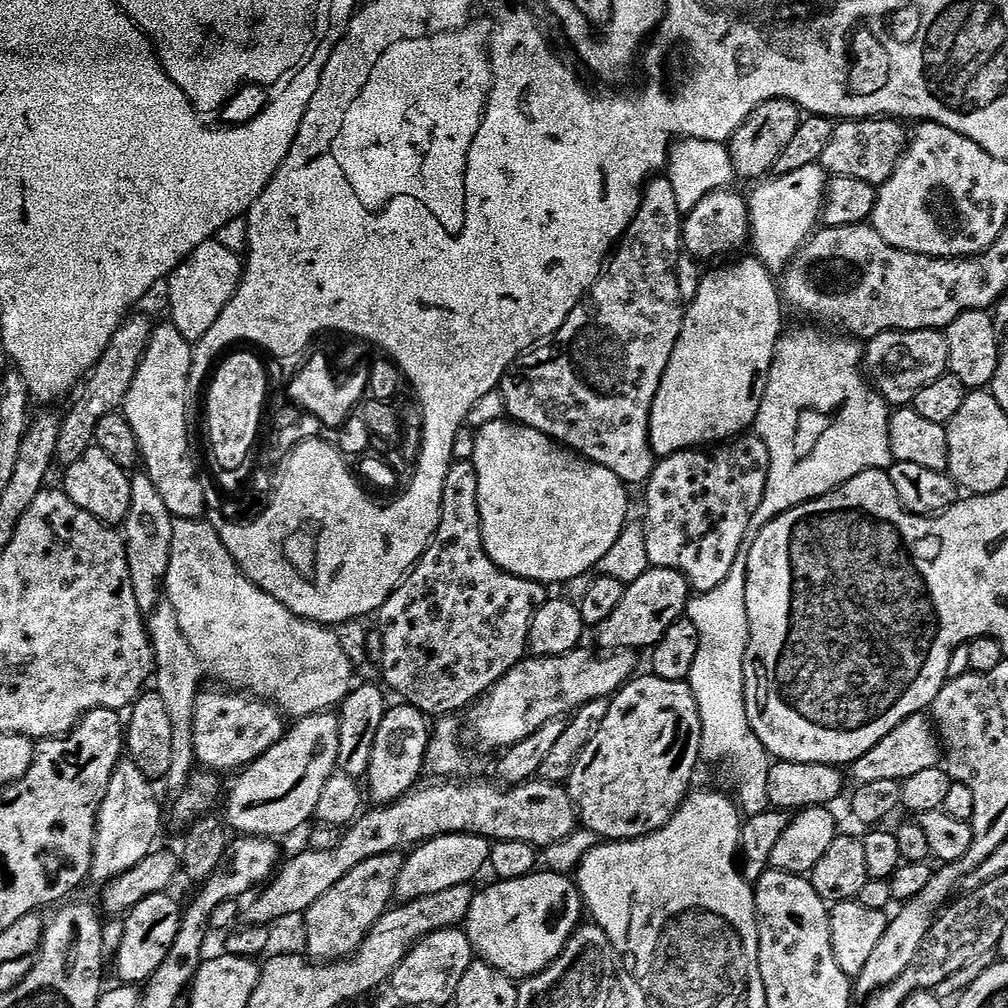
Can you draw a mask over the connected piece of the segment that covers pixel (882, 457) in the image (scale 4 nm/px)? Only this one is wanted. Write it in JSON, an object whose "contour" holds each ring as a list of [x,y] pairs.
{"contour":[[[808,326],[812,328],[796,328],[792,333],[781,335],[780,343],[776,346],[776,357],[772,363],[772,369],[768,375],[768,385],[764,391],[764,397],[760,403],[760,409],[756,415],[756,423],[754,425],[755,435],[766,446],[766,450],[770,454],[770,470],[768,471],[768,485],[766,486],[766,494],[762,498],[762,506],[758,506],[758,514],[752,520],[753,529],[759,530],[784,512],[796,508],[800,504],[805,504],[811,500],[817,500],[819,496],[825,496],[827,492],[832,492],[836,488],[842,487],[846,482],[850,482],[850,478],[854,478],[858,474],[862,474],[871,468],[889,469],[894,461],[892,451],[890,450],[890,405],[887,400],[880,397],[879,392],[872,387],[871,383],[866,379],[865,373],[862,371],[862,348],[855,339],[840,338],[844,340],[831,340],[824,331],[816,326]]]}

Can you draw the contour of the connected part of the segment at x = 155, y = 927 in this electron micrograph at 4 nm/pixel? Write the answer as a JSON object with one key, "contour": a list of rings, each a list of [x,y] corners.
{"contour":[[[163,892],[142,898],[142,902],[127,913],[122,946],[114,955],[116,976],[120,979],[117,981],[121,985],[143,985],[154,974],[154,970],[158,970],[158,966],[166,962],[166,954],[170,954],[174,940],[178,938],[181,919],[181,905],[176,905],[172,894]]]}

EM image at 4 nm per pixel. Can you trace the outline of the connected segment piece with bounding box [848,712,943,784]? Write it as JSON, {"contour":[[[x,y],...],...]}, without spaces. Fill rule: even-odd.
{"contour":[[[916,713],[903,720],[882,742],[878,742],[877,746],[856,760],[848,772],[860,784],[892,779],[903,782],[919,771],[939,767],[942,755],[943,745],[935,721],[927,713]]]}

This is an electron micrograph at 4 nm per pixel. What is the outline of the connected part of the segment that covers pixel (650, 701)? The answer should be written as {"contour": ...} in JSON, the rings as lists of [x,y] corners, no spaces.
{"contour":[[[655,674],[647,675],[637,675],[629,680],[615,696],[611,697],[608,713],[606,714],[606,722],[602,722],[598,734],[594,734],[594,738],[589,740],[588,745],[584,747],[578,762],[574,766],[574,770],[570,774],[570,778],[566,782],[568,793],[572,795],[572,801],[576,804],[579,823],[587,831],[608,842],[637,840],[643,836],[654,834],[662,826],[666,826],[670,822],[672,815],[688,799],[690,789],[693,787],[693,785],[691,786],[692,779],[696,776],[696,764],[699,765],[701,763],[700,744],[703,741],[703,724],[700,721],[699,706],[696,696],[692,692],[691,685],[683,680],[667,680],[666,678],[658,678]]]}

